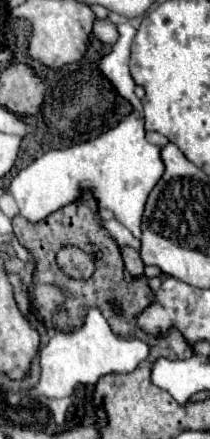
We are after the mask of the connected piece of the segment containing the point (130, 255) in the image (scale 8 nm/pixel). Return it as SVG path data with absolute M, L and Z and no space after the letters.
M120 245L120 253L122 253L122 259L124 259L126 271L134 277L140 277L144 273L144 263L140 259L140 253L136 249L132 249L130 245Z

